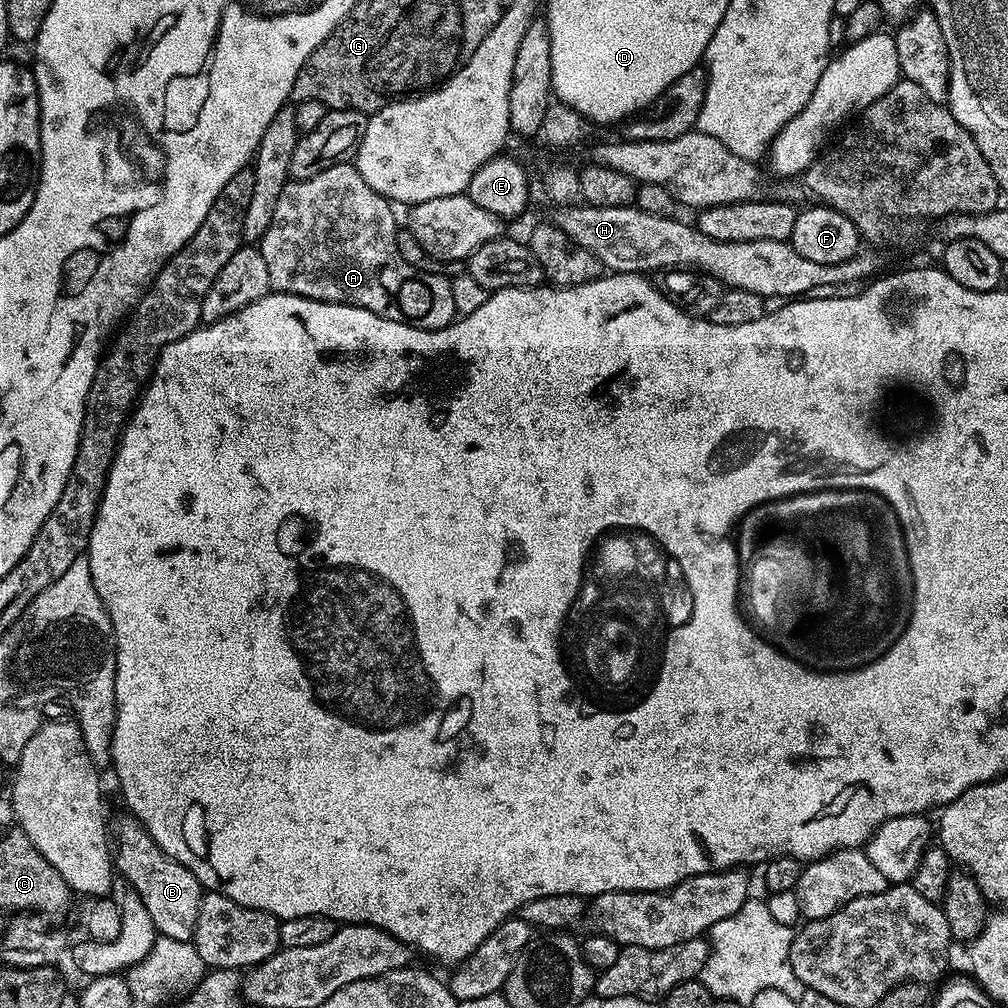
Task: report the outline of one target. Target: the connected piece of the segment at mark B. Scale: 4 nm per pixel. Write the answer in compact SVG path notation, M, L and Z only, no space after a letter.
M127 818L120 824L114 836L120 839L120 849L114 852L114 868L122 877L128 879L127 887L137 892L143 905L150 912L154 926L160 936L191 941L194 926L198 926L198 910L202 906L205 889L194 878L186 866L170 858L154 842L154 838L135 818Z

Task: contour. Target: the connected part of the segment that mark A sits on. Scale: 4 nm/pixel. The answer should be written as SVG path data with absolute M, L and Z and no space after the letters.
M341 162L330 166L326 170L322 170L322 174L314 174L314 178L289 179L282 194L278 194L278 206L274 206L274 218L270 218L270 226L264 237L258 242L262 258L266 258L266 270L270 274L272 288L278 292L289 292L291 296L305 296L327 304L349 304L350 306L358 306L362 310L368 310L368 306L372 306L372 296L399 297L403 293L400 291L403 290L404 283L414 276L414 269L406 262L406 258L402 258L402 254L398 254L396 232L394 227L392 228L392 211L394 211L392 201L387 200L382 194L370 190L370 186L366 186L366 178L362 178L362 174L352 162Z

